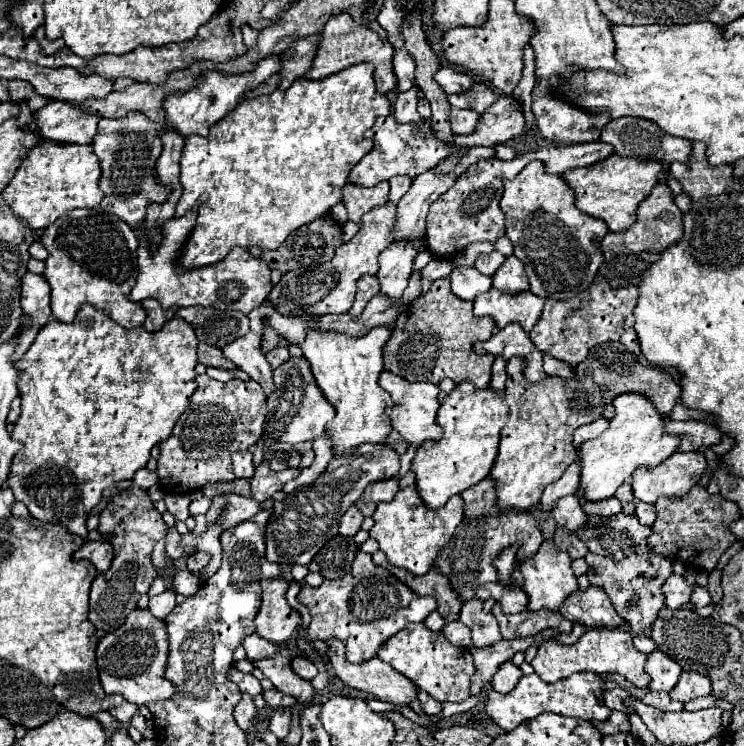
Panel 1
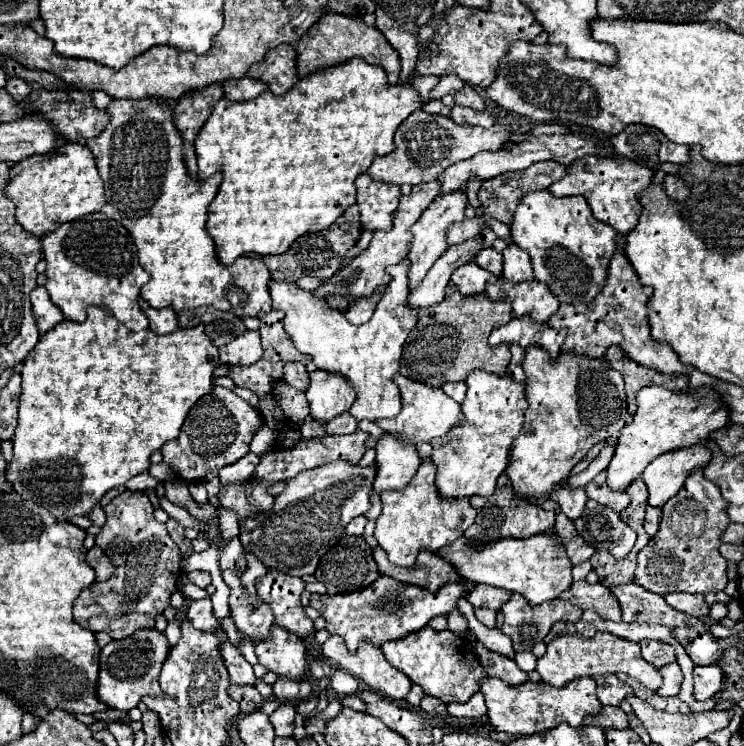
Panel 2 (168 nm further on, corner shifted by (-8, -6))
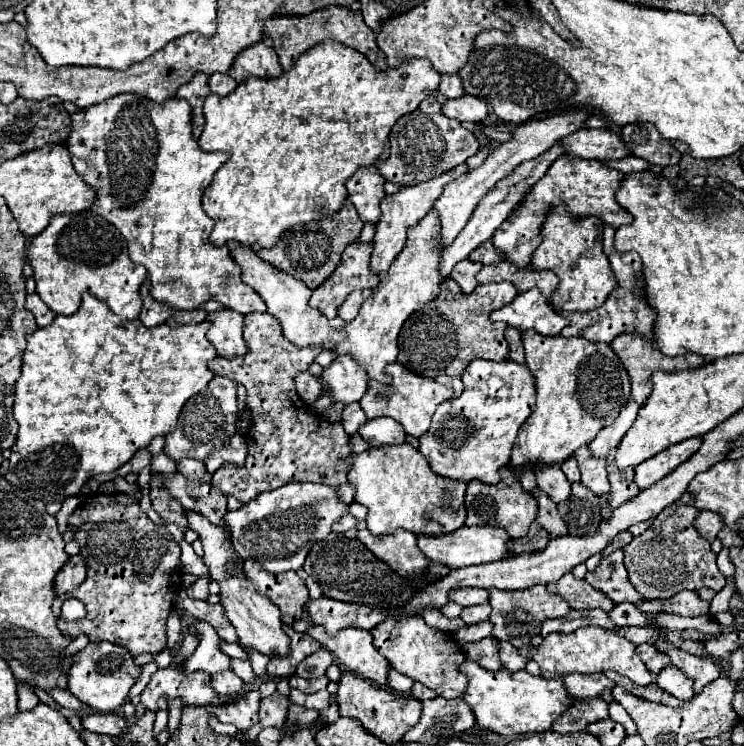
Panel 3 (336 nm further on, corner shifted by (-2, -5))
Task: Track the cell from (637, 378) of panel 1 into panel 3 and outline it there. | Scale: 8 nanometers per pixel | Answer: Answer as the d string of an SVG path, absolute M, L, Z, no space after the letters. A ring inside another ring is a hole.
M622 333L618 335L612 343L610 343L616 351L616 355L622 359L624 367L628 369L630 373L630 381L632 381L632 399L636 403L644 403L650 393L652 393L652 373L654 371L680 371L680 369L696 369L696 367L702 367L706 363L706 359L702 355L696 355L696 353L686 353L686 355L680 355L680 357L666 357L662 355L646 337L642 335L636 335L636 333Z

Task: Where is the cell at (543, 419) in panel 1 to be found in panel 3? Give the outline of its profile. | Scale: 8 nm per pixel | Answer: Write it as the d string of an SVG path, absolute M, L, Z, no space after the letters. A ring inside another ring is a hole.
M524 331L522 343L526 349L526 365L536 377L536 409L530 419L522 425L516 445L512 449L512 467L522 465L560 465L578 447L590 443L600 429L618 417L618 411L630 401L630 377L622 367L618 355L608 343L592 343L584 337L544 337L536 331Z

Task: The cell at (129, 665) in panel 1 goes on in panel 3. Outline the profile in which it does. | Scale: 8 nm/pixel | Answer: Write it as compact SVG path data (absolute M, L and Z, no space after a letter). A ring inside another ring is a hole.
M88 643L78 655L68 671L68 691L94 711L112 713L124 705L132 685L140 677L140 667L134 665L132 655L126 655L122 647L112 643Z

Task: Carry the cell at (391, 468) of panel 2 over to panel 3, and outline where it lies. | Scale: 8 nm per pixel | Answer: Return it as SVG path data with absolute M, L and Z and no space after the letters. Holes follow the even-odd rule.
M386 417L368 419L364 425L360 425L358 435L372 447L406 441L406 433L402 431L402 427L398 427L398 423L394 423L394 419L386 419Z

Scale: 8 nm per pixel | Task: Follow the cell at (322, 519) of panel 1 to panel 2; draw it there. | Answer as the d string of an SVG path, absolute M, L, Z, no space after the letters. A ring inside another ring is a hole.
M336 460L316 470L300 472L300 476L286 482L286 490L276 496L274 508L252 532L240 532L246 548L260 556L260 562L270 570L290 576L314 574L320 558L340 540L348 522L368 512L372 480L376 478L376 462L370 466Z

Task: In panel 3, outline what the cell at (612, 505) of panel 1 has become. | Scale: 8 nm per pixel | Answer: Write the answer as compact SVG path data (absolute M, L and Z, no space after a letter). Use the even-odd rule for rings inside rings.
M588 445L574 451L574 457L576 457L578 467L582 471L582 483L590 491L594 491L596 495L606 495L610 491L610 481L608 481L608 473L606 473L606 461L592 457Z

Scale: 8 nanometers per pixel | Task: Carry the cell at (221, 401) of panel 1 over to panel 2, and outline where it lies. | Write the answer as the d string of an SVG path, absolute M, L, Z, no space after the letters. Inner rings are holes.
M214 386L208 396L202 396L188 412L180 436L160 450L164 462L178 474L184 482L202 480L210 472L218 472L222 466L234 464L250 452L252 436L262 428L262 416L248 402L238 398L232 390Z

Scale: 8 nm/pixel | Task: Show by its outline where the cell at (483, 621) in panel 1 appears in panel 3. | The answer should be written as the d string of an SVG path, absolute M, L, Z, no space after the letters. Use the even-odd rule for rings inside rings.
M484 603L484 605L474 605L474 607L464 607L460 617L464 623L472 625L472 623L480 623L480 621L486 621L488 615L490 615L490 603Z

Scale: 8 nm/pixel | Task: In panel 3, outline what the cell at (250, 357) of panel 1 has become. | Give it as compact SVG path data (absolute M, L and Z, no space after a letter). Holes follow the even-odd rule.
M222 309L206 315L210 321L208 341L216 347L218 355L222 357L238 357L246 353L246 343L242 339L242 325L244 317L232 309Z

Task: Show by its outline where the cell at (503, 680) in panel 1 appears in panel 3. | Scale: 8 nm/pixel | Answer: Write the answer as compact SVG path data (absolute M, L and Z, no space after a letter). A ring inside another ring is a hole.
M486 637L486 639L480 639L476 643L464 645L464 653L468 659L480 663L488 671L500 671L502 669L502 663L498 657L498 641L494 637Z

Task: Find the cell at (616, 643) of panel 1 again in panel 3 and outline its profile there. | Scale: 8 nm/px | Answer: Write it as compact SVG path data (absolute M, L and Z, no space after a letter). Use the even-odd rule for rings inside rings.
M584 627L574 633L550 633L544 637L544 641L530 651L530 657L540 665L542 677L554 679L564 673L596 673L596 671L616 671L636 685L650 685L654 681L652 673L646 669L642 659L636 655L636 645L630 643L624 637L618 637L616 633L610 633L606 629L598 627Z

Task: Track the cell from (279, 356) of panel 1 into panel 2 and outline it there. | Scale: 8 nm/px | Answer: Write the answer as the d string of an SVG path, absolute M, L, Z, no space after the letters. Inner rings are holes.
M288 362L284 366L284 382L296 386L296 390L304 390L308 384L308 372L302 362Z

